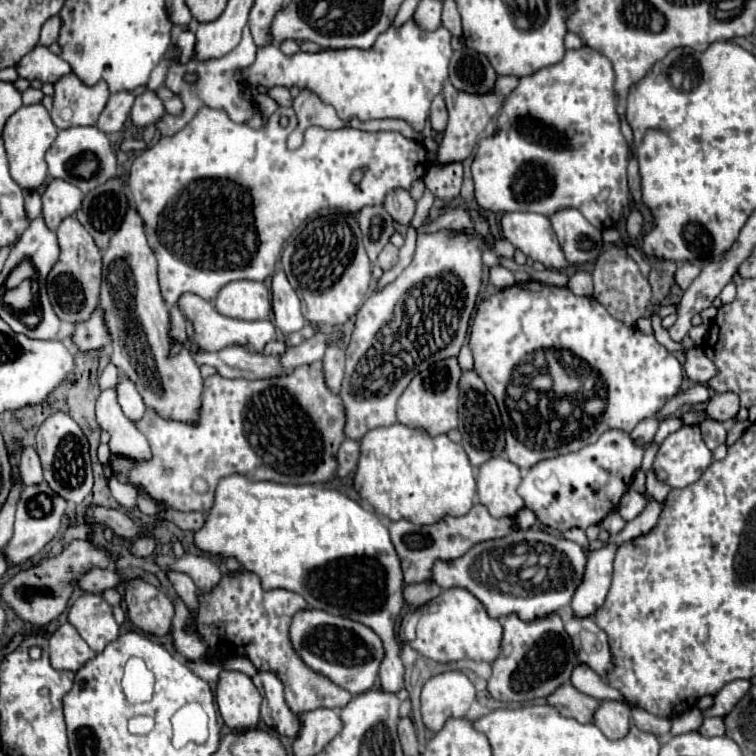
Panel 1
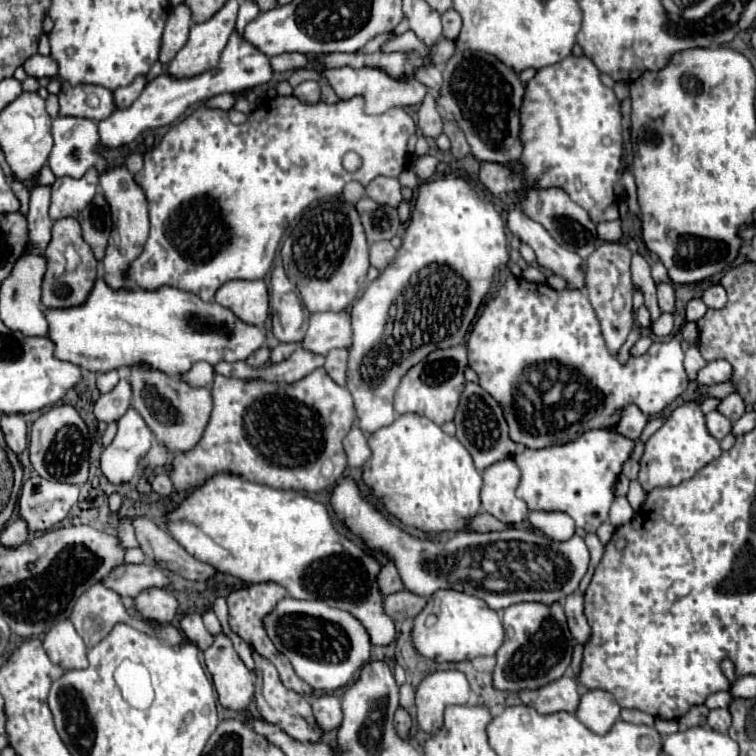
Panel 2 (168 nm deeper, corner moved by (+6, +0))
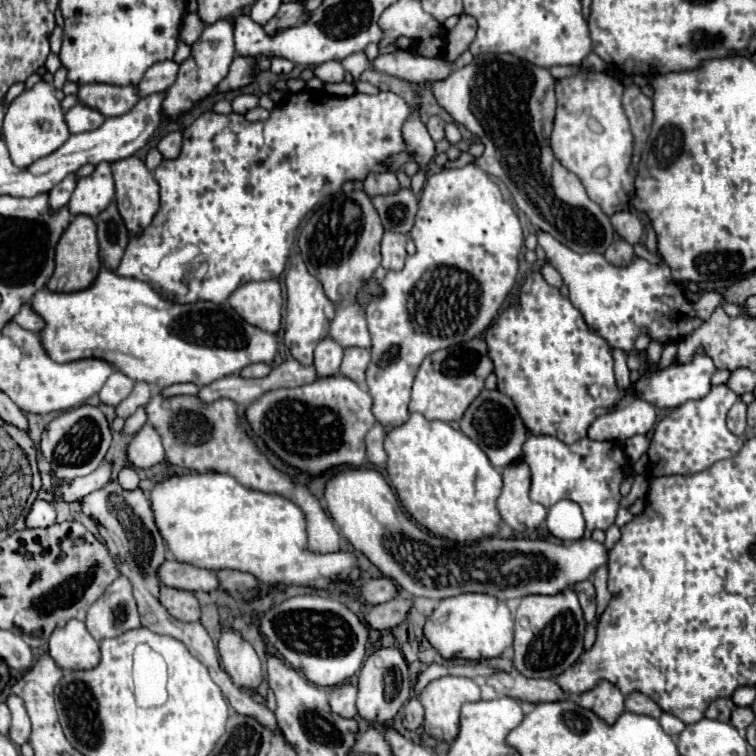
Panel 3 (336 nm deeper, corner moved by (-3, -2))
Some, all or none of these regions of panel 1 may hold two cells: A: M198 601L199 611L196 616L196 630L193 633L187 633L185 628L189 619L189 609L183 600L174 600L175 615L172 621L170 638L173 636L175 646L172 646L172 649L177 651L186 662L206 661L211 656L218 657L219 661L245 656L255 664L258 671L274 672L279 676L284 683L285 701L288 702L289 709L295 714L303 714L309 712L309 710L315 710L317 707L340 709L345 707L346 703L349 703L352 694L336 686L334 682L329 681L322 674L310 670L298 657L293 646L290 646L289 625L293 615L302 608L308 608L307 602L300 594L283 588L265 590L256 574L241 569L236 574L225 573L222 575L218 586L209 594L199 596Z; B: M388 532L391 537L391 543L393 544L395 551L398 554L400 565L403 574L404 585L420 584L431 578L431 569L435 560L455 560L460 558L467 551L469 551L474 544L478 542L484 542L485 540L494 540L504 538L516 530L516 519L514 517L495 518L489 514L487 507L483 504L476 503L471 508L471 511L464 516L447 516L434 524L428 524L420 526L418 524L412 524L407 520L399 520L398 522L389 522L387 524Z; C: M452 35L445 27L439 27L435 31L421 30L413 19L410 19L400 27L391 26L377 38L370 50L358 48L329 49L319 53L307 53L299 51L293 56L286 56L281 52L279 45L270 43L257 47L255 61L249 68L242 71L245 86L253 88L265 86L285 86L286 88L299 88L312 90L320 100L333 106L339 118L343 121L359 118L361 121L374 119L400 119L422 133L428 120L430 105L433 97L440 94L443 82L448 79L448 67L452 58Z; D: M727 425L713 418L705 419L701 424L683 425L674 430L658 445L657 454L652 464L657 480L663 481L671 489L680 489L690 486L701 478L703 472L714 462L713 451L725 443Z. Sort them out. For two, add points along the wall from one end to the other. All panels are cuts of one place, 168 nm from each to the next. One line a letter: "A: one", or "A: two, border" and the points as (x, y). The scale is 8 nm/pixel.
A: one
B: one
C: one
D: two, border (698, 425), (704, 443), (712, 451)

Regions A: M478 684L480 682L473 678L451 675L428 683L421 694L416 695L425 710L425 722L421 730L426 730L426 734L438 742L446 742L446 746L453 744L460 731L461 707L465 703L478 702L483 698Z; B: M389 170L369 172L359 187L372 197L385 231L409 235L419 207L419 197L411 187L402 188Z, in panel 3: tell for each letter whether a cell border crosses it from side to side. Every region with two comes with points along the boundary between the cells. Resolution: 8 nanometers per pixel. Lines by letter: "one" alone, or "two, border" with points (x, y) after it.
A: one
B: two, border (401, 187), (392, 193), (378, 194), (372, 198)

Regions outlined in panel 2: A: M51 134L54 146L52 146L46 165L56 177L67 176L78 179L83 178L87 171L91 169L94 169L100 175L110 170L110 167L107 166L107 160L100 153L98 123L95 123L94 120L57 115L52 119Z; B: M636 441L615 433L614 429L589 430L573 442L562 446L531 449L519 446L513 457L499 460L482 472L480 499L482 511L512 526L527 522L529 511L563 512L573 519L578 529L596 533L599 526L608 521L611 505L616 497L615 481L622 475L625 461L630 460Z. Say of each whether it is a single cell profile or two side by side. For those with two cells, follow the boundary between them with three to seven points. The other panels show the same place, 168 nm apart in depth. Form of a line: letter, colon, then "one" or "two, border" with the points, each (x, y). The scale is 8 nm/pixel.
A: one
B: two, border (513, 457), (512, 459), (519, 471), (519, 481), (516, 485), (515, 493), (529, 510)

